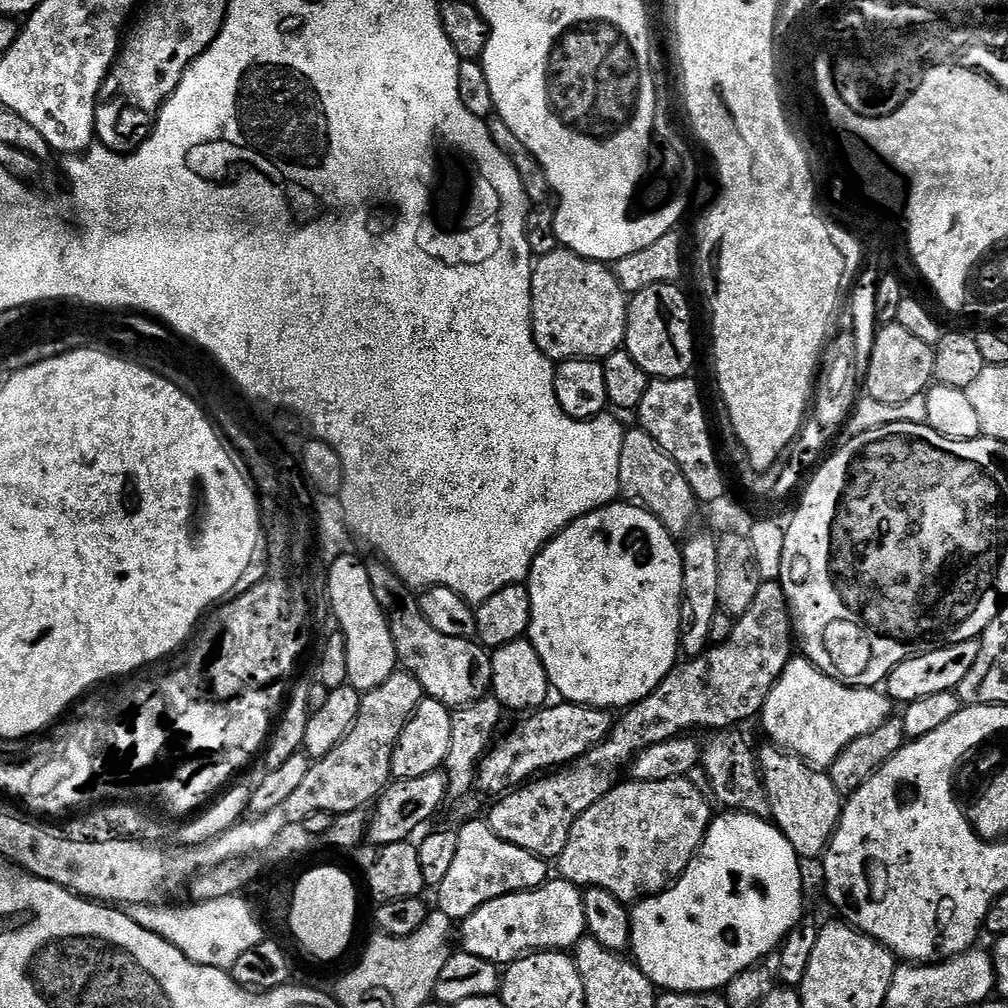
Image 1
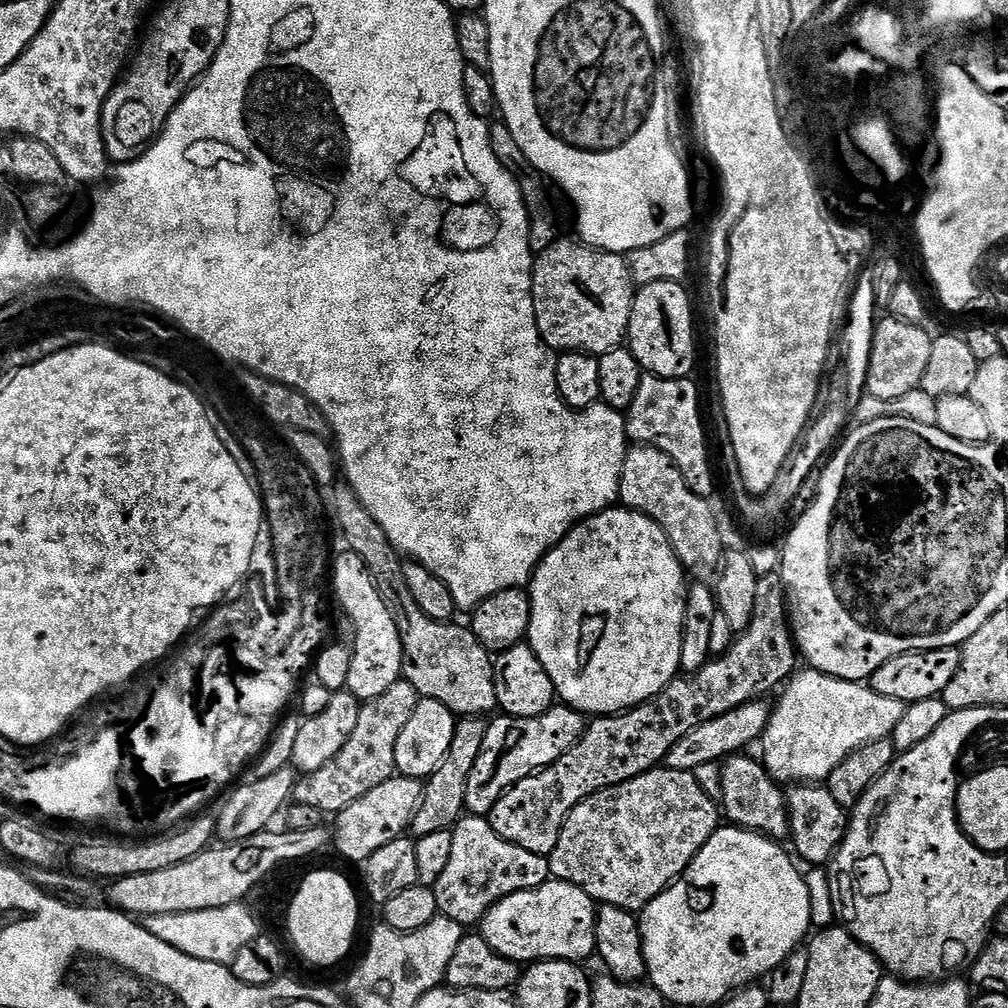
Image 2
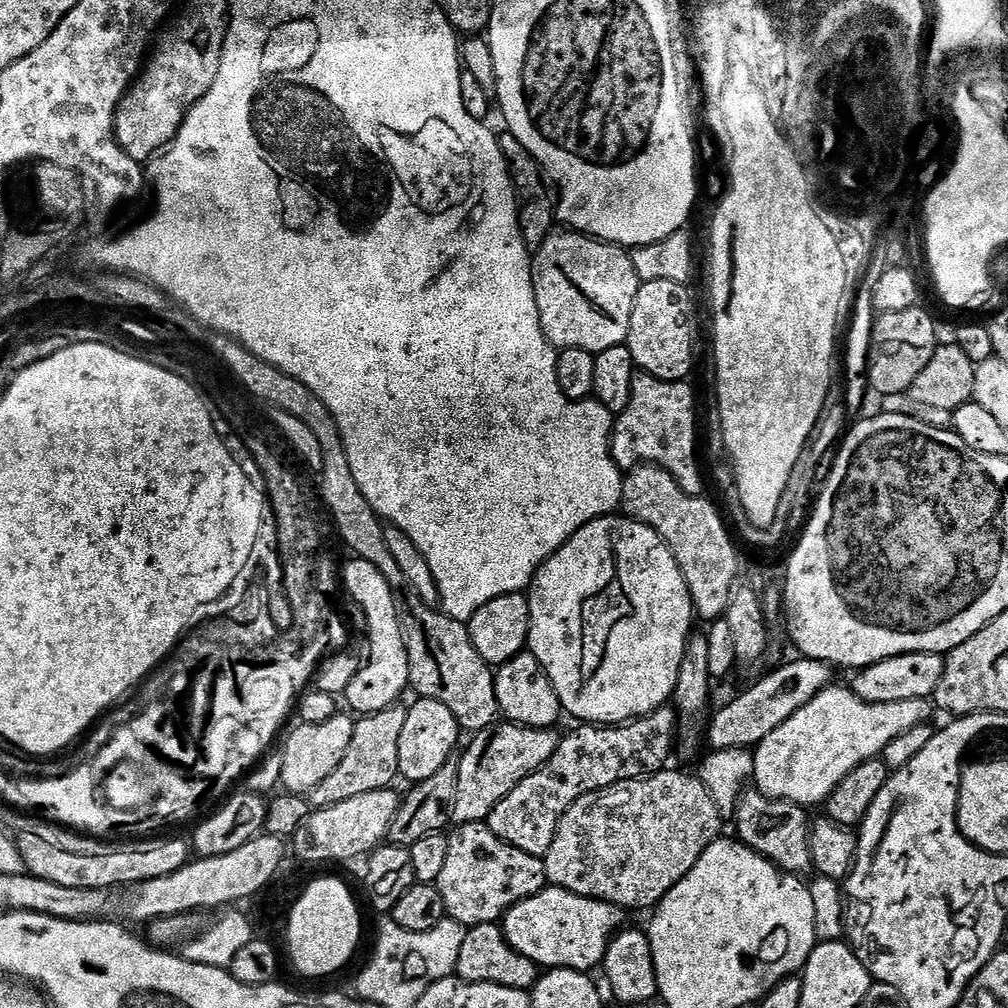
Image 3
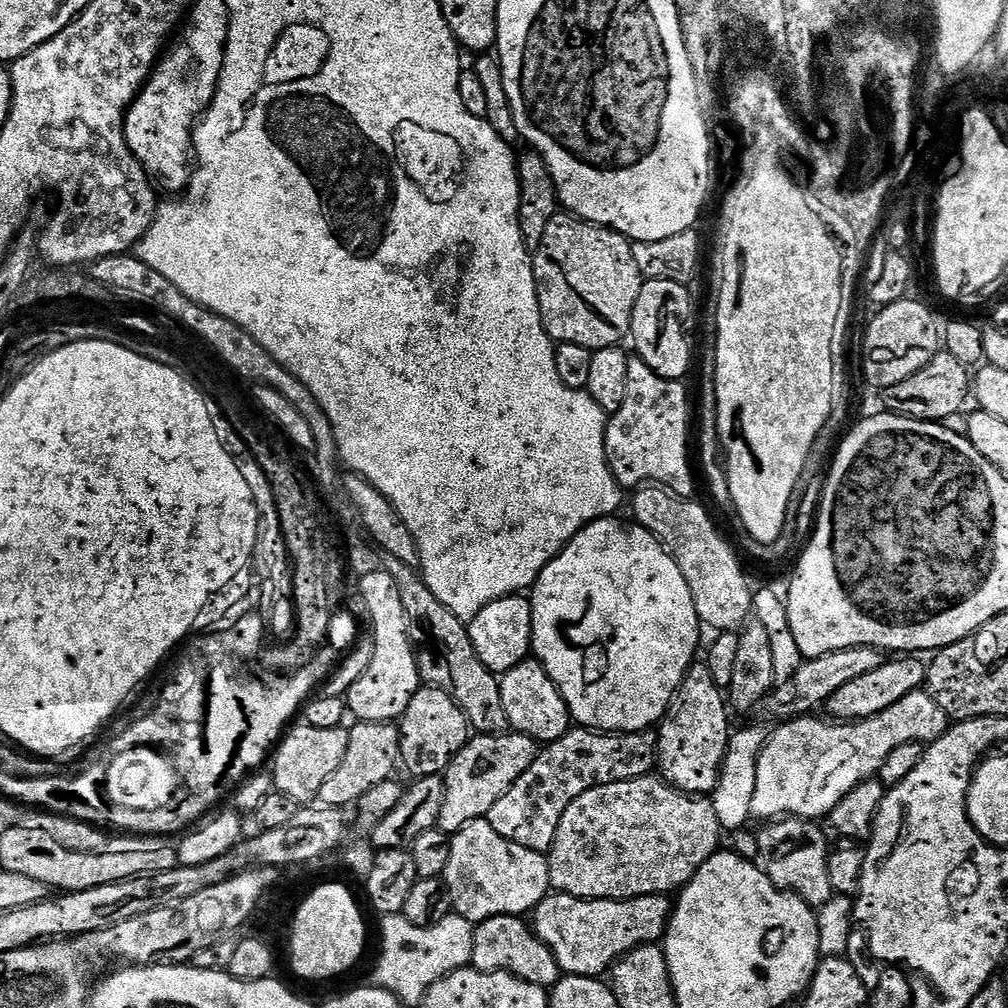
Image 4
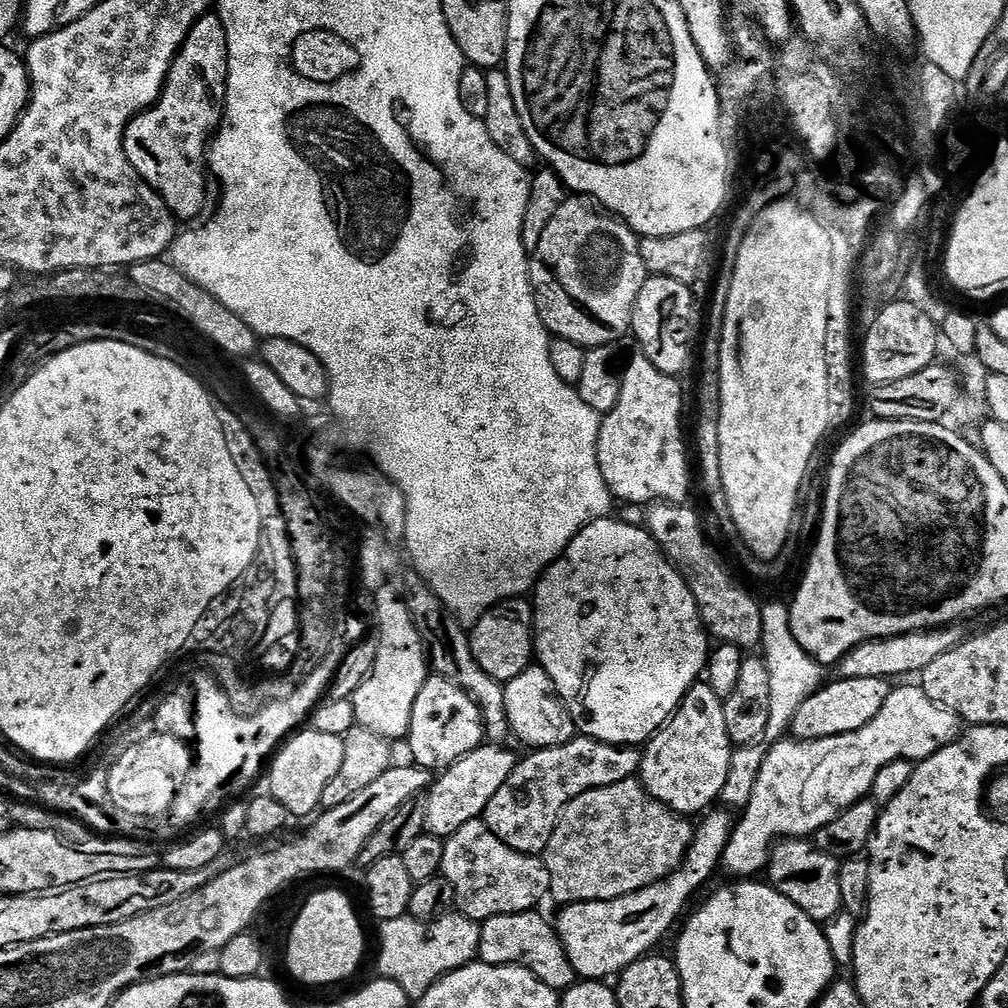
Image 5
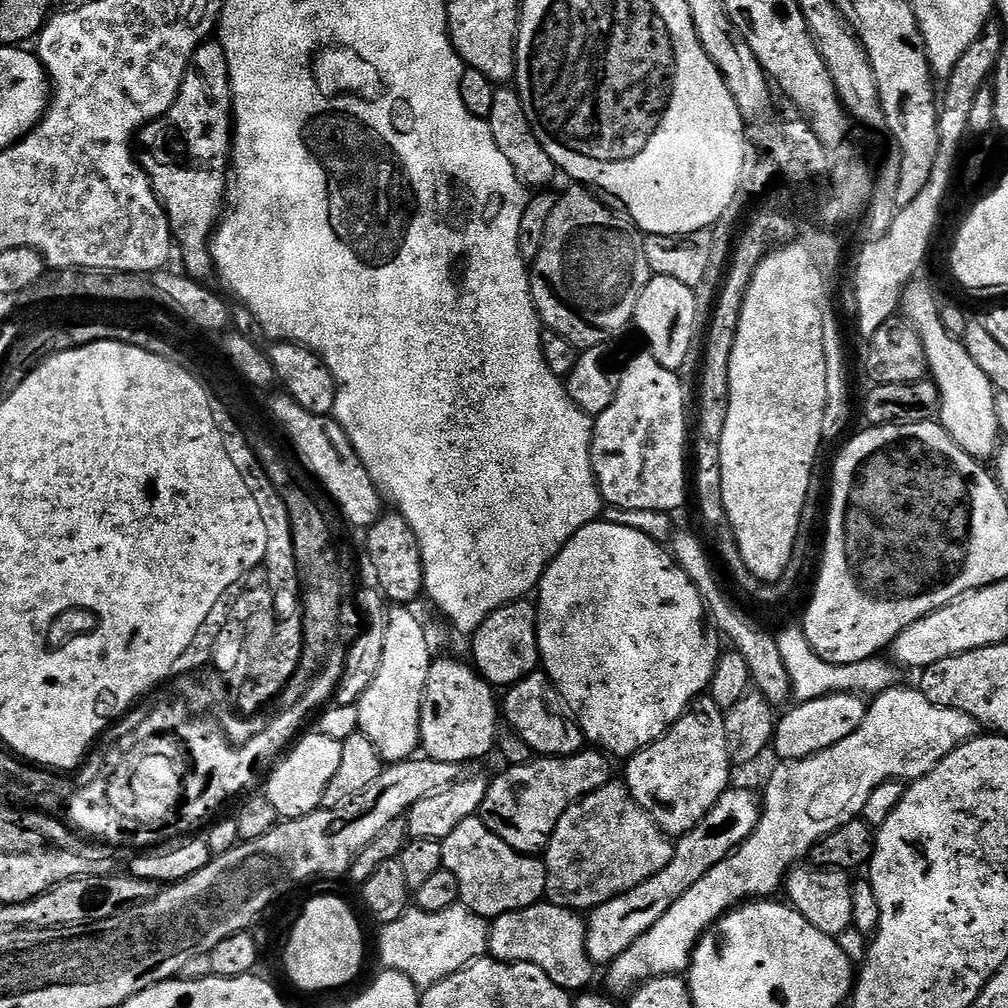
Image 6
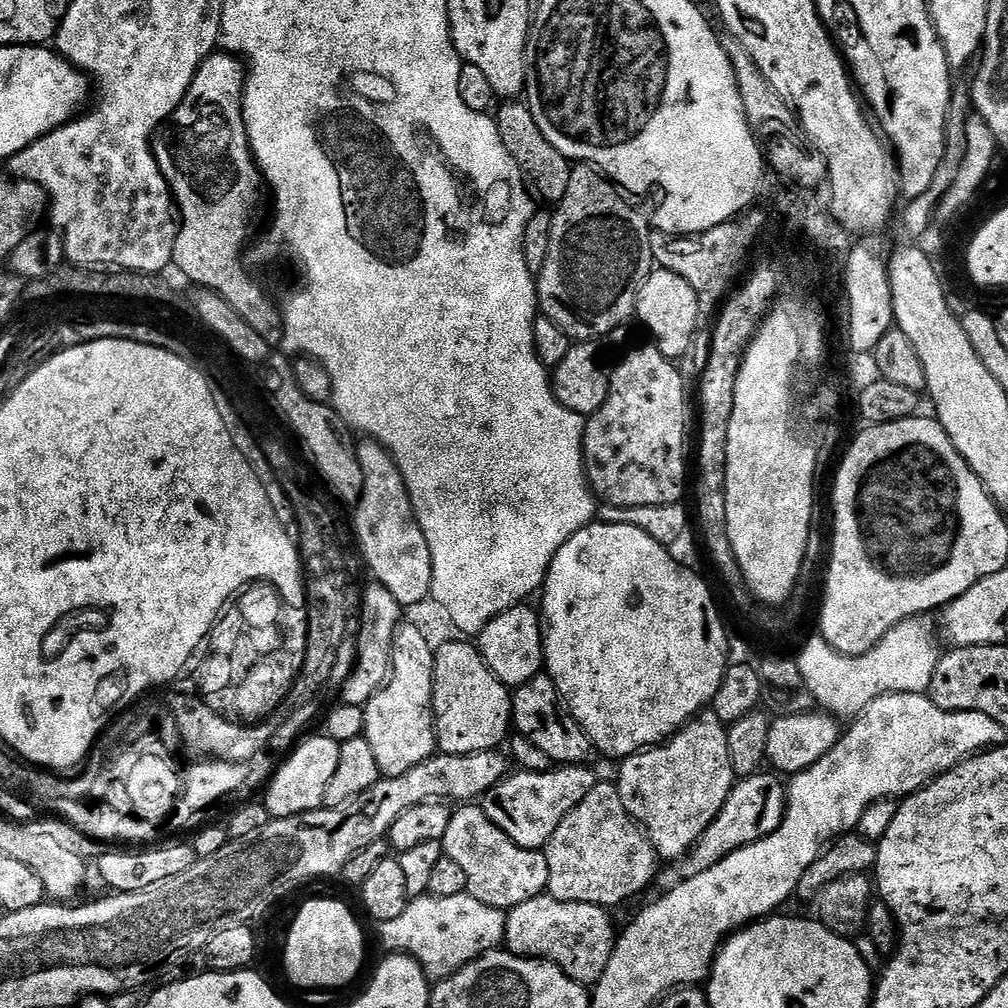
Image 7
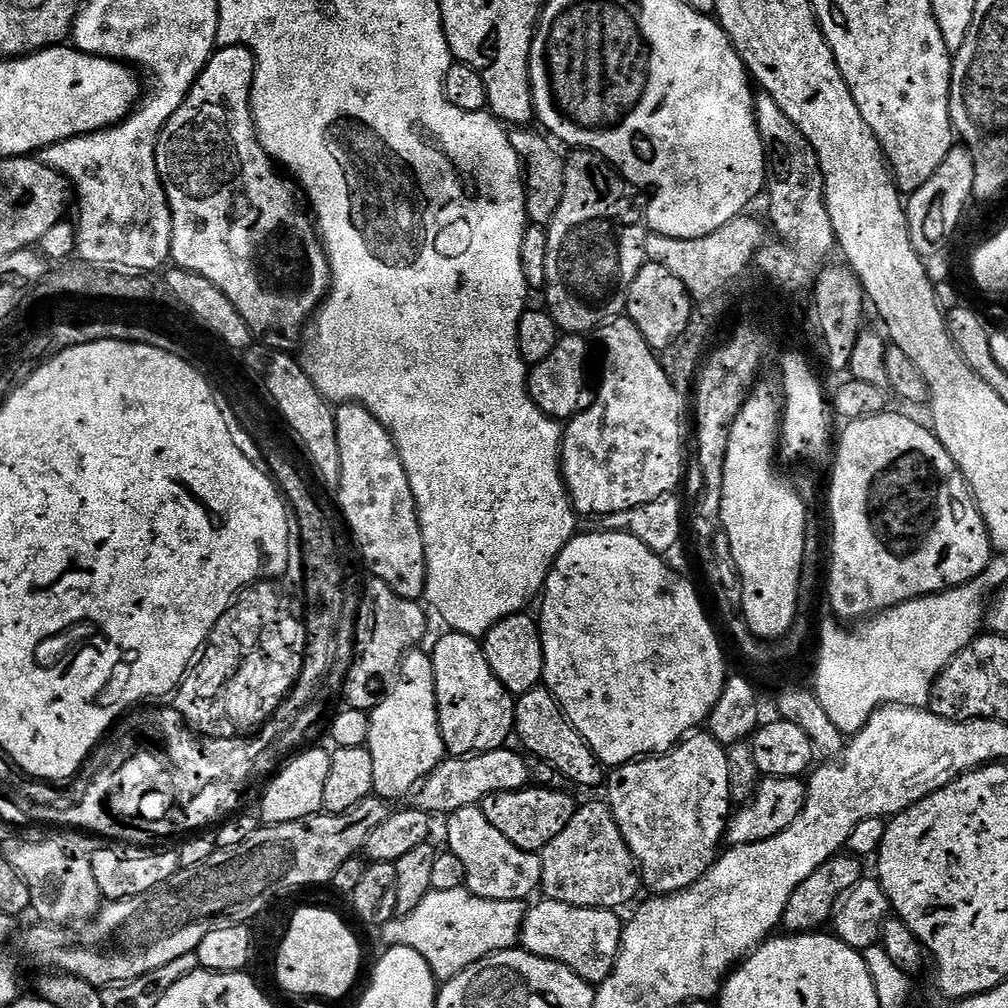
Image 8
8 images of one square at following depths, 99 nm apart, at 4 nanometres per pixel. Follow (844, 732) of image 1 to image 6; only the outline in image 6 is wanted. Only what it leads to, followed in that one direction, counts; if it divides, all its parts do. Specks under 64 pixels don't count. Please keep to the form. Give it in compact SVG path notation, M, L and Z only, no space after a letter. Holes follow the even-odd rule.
M900 687L887 688L869 703L862 726L858 726L858 730L854 730L850 738L842 738L842 742L810 758L777 763L768 785L762 791L762 811L754 834L750 834L750 838L746 838L746 842L737 846L726 859L718 862L718 866L714 866L714 870L710 870L706 878L694 882L694 886L690 886L690 890L686 890L686 894L682 894L682 898L678 898L678 902L674 902L674 906L670 906L670 910L666 910L666 914L662 914L662 918L658 918L658 922L654 922L654 926L650 926L650 930L642 934L642 938L635 940L628 950L622 950L622 954L618 954L618 958L607 965L609 993L628 994L641 982L653 980L656 976L679 976L687 973L688 967L692 965L697 942L717 920L745 902L775 897L779 888L781 891L788 873L803 861L800 859L803 856L805 859L813 846L826 838L826 834L857 819L863 813L866 798L870 798L870 794L874 794L874 790L882 786L882 782L911 782L922 778L927 772L934 770L934 766L938 766L938 762L942 762L946 754L977 735L978 725L970 718L970 714L938 706L927 700L923 692L915 687Z

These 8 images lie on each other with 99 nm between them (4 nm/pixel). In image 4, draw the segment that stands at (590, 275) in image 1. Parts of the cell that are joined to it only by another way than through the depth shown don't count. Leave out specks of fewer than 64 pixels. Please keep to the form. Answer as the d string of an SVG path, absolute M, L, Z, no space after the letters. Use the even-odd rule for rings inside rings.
M558 214L550 218L542 242L531 253L532 269L536 279L536 293L540 299L540 313L544 328L553 341L562 344L577 344L593 350L614 348L627 341L632 331L634 302L642 290L645 279L634 262L633 241L613 228L591 224L571 214Z

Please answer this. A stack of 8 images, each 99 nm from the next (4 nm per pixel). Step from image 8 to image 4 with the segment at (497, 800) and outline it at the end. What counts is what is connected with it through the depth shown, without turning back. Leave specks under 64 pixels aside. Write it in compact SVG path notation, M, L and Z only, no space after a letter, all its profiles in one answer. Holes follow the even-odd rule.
M583 726L569 727L562 738L541 747L530 770L494 802L486 817L490 826L494 826L502 838L518 842L518 846L526 846L526 850L548 853L558 822L562 822L562 814L566 814L566 806L570 806L574 798L603 784L642 778L657 771L656 737L657 733L652 730L613 734Z

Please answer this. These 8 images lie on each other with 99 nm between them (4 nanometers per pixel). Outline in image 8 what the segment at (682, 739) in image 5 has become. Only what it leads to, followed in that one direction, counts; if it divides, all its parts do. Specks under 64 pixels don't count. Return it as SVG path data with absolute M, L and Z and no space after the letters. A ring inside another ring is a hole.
M696 730L668 752L631 760L629 764L617 764L607 773L606 803L612 808L622 838L626 838L626 846L630 846L634 854L643 887L647 891L649 888L649 893L668 896L671 892L686 890L716 863L721 851L720 840L722 844L734 808L726 767L727 753L727 747L706 730Z

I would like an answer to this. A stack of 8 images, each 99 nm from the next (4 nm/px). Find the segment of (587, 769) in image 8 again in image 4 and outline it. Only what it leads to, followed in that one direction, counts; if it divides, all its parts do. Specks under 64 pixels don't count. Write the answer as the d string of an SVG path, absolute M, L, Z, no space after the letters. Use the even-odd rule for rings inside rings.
M535 658L523 660L518 666L514 666L514 670L503 673L499 681L502 710L506 710L508 727L511 731L529 736L530 739L544 746L553 744L568 733L573 718L568 713L568 707L558 686L540 665L539 660Z

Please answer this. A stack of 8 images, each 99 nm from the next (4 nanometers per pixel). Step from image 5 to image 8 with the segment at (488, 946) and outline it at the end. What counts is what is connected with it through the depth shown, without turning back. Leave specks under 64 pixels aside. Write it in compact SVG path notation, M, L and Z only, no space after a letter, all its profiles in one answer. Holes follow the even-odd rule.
M547 898L541 901L524 913L524 925L520 931L524 951L558 962L574 970L574 974L588 984L599 986L612 973L620 953L624 924L616 917L619 915L610 908L575 908Z

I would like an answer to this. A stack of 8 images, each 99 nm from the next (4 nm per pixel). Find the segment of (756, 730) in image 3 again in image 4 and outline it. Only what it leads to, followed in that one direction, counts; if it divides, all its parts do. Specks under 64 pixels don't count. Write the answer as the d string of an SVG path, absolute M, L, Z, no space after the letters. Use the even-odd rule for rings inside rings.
M854 646L846 650L834 650L825 656L819 656L813 660L805 659L798 666L798 670L788 680L777 683L774 691L766 701L769 708L780 718L804 718L816 707L827 705L830 694L836 693L846 682L854 682L854 678L862 678L862 674L870 674L870 670L878 670L882 666L886 656L879 648L870 646Z

